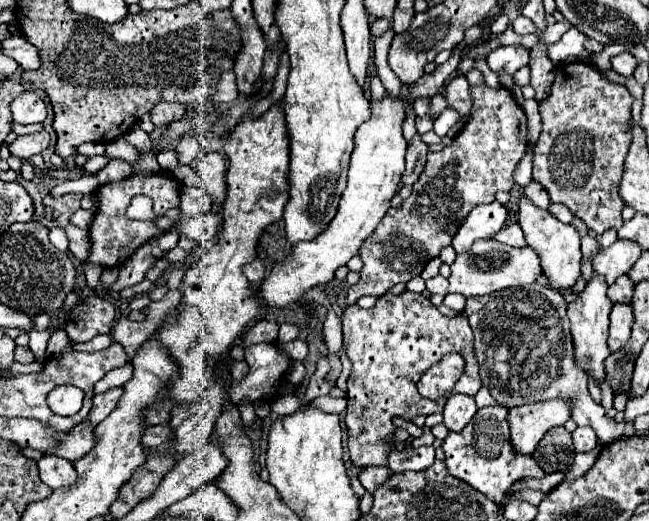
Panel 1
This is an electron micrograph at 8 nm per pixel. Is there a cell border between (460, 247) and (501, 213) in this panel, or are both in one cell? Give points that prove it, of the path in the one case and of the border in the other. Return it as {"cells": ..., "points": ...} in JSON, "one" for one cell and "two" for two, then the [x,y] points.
{"cells":"one","points":[[460,244],[494,223]]}

